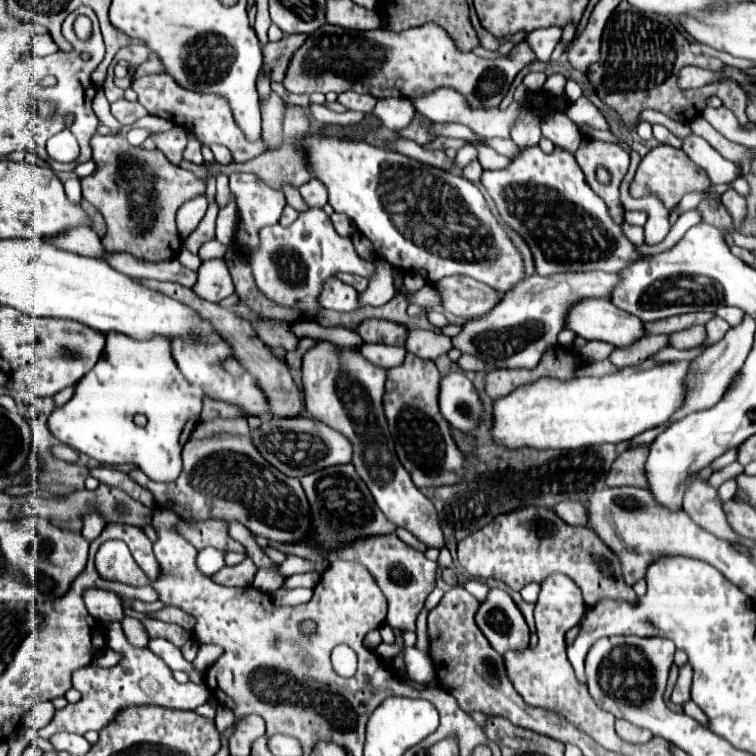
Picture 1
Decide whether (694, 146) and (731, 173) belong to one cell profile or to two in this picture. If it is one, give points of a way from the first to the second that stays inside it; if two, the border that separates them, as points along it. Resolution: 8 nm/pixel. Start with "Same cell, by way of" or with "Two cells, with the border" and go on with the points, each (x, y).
Same cell, by way of (713, 163)

